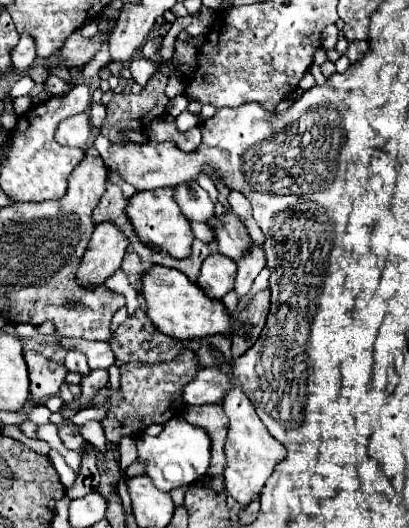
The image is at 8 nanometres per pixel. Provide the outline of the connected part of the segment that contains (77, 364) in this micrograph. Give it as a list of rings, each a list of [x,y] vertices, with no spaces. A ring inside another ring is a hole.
[[[69,351],[67,353],[67,357],[65,357],[65,367],[69,369],[69,371],[75,371],[75,373],[79,373],[81,377],[85,377],[85,375],[89,375],[89,365],[85,363],[85,355],[81,355],[81,353],[77,353],[77,351]]]

